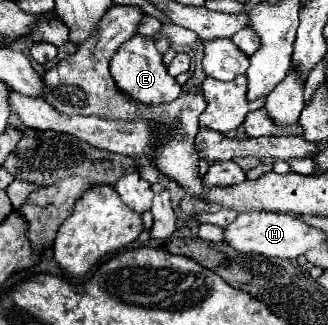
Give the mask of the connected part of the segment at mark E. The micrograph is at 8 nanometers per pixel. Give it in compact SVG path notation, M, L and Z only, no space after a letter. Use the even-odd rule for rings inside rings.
M134 34L130 40L120 44L120 48L110 60L110 74L122 92L130 94L134 100L144 104L172 102L182 94L182 86L168 74L164 66L164 56L156 48L156 42L142 34Z

